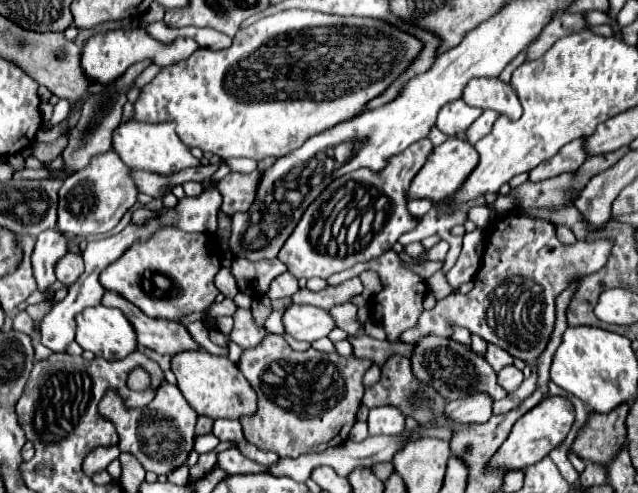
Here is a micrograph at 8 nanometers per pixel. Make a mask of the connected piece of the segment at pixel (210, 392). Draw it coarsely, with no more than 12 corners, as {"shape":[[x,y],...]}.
{"shape":[[205,349],[171,357],[187,403],[207,417],[253,415],[237,365]]}

